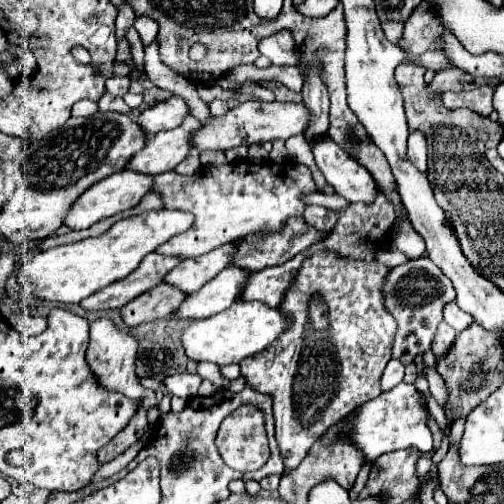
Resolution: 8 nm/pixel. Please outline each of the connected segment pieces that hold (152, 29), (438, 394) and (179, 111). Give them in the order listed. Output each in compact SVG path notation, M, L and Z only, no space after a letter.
M138 17L138 19L134 21L134 29L140 33L144 45L148 45L148 43L156 37L156 33L158 33L158 25L156 25L156 21L152 21L150 17Z
M426 361L422 363L422 373L424 373L424 377L426 377L428 383L430 383L430 395L432 395L440 405L444 405L444 403L446 403L446 387L444 387L444 383L442 383L442 377L434 371L434 367L426 365Z
M170 97L168 101L156 103L154 107L144 109L136 117L136 125L142 129L144 135L156 135L158 131L166 131L172 127L178 127L182 119L190 115L190 109L180 97Z

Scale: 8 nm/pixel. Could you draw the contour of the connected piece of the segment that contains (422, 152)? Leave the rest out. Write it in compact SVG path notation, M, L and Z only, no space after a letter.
M412 131L408 137L408 159L426 173L426 137L422 131Z

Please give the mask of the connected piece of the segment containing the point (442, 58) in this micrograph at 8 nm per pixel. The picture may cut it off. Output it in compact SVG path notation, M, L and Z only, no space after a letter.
M428 51L426 55L421 55L421 57L416 58L415 62L417 64L421 64L426 69L432 69L432 71L442 71L442 69L448 69L448 67L452 67L450 63L448 63L448 59L446 59L446 55L442 55L442 53L438 53L438 51Z

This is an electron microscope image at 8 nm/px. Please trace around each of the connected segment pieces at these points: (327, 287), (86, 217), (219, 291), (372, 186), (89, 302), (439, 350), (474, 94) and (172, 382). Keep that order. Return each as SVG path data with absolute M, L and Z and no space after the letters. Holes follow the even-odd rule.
M316 251L306 257L296 271L294 283L288 287L278 309L288 315L292 325L264 351L250 355L240 363L240 375L246 385L258 393L272 397L276 441L284 461L284 473L296 469L308 449L322 437L330 423L342 419L354 407L378 397L380 377L392 357L396 321L384 307L384 283L390 269L378 261L358 261L340 257L334 251Z
M120 171L120 173L114 173L106 179L100 179L98 183L90 185L70 207L66 219L64 219L64 225L68 229L88 229L92 227L94 223L98 223L100 219L106 219L106 217L112 217L124 209L130 209L130 207L136 207L140 203L140 199L150 191L150 179L146 179L146 175L134 175L132 171Z
M226 267L210 283L194 293L188 293L182 305L170 315L176 319L206 319L214 313L224 311L238 301L238 291L242 291L242 279L248 271L238 271L238 267Z
M324 137L320 143L314 143L312 153L316 165L326 177L326 183L334 187L336 195L344 197L350 203L374 203L378 191L372 175L330 137Z
M150 253L130 275L126 275L126 279L110 283L110 287L96 291L94 295L90 295L90 299L82 299L80 307L86 311L120 309L142 291L156 287L162 281L162 275L166 275L166 271L174 267L174 263L178 263L178 259L166 259L164 255Z
M442 321L442 323L438 325L436 335L434 335L434 345L432 345L434 355L444 355L446 347L450 347L450 343L454 341L454 337L456 337L456 331L454 331L446 321Z
M482 85L482 87L478 87L478 89L462 91L462 93L446 91L446 93L442 95L442 99L444 99L444 105L446 105L448 109L466 107L466 109L476 111L478 115L488 117L488 115L494 111L494 107L492 107L492 95L494 95L494 87Z
M197 373L175 374L163 380L163 384L168 387L168 389L172 389L172 393L174 393L175 396L184 399L196 397L200 383L202 383L202 377ZM190 377L194 377L194 379L190 379Z

